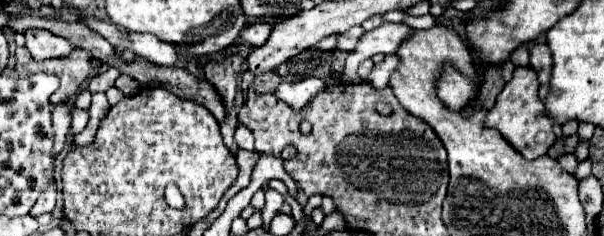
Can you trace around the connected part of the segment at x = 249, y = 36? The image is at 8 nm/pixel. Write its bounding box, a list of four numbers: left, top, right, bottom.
[239,22,271,46]

